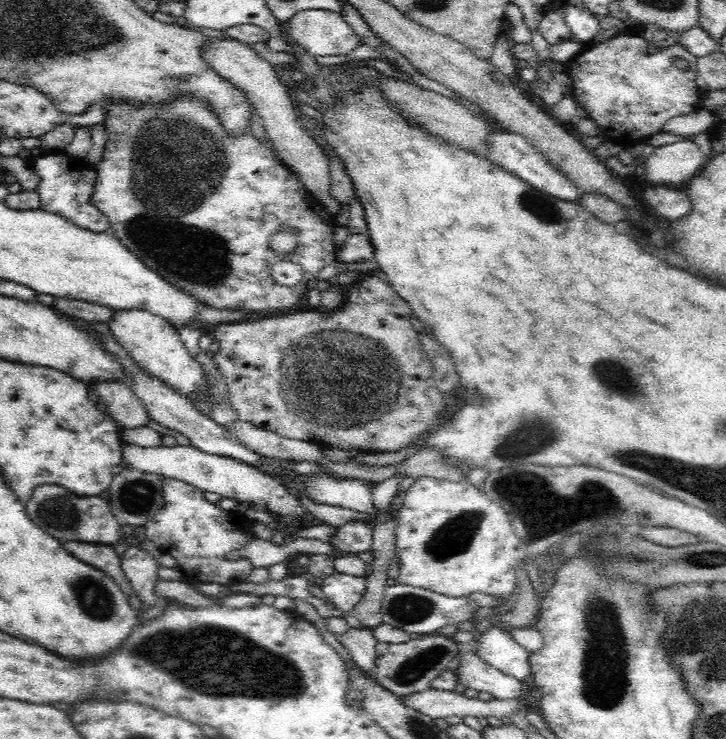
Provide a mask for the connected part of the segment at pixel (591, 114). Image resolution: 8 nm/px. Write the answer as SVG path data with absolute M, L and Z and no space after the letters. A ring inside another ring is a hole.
M623 30L619 36L585 45L566 63L566 72L572 80L572 96L576 102L584 104L588 117L599 126L601 135L612 141L622 140L620 138L641 138L646 141L653 134L662 132L663 126L671 118L692 114L701 108L702 96L696 85L697 56L690 54L680 43L650 50L646 39L638 31L632 33L632 30ZM676 58L686 60L688 68L677 68L674 65Z

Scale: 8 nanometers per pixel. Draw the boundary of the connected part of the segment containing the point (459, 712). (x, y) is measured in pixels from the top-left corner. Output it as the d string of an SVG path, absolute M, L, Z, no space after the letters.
M432 688L426 692L402 697L402 703L432 719L446 719L451 716L462 718L471 716L479 719L488 716L498 719L511 718L514 714L518 714L522 708L517 699L493 699L489 702L483 702L477 698L466 698L464 694Z

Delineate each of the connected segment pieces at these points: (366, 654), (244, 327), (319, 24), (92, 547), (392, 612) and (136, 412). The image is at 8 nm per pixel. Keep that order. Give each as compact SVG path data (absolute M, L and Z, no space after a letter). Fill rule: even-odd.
M351 627L345 633L336 635L336 637L349 650L359 669L368 678L374 678L372 672L376 662L376 645L379 641L376 640L373 629Z
M382 275L365 276L360 278L344 296L344 302L340 309L326 311L299 311L292 314L276 314L260 316L254 322L244 324L224 323L214 328L214 341L220 343L220 350L213 359L220 374L226 378L229 390L229 397L232 406L238 411L237 417L244 422L251 422L261 426L270 432L275 432L286 438L313 441L325 446L353 450L375 452L396 452L412 444L424 432L431 430L438 421L438 414L444 410L444 396L436 386L433 377L433 364L428 358L426 351L422 349L419 342L420 333L414 329L410 318L413 316L413 309L399 295L397 290L386 281Z
M308 9L297 12L287 21L285 34L292 43L298 43L308 53L316 56L348 55L361 45L356 31L344 21L340 13L331 10Z
M70 541L63 543L64 548L86 564L105 572L113 578L125 595L135 602L135 590L130 586L121 567L121 556L114 551L114 547L107 544L94 544L93 542Z
M396 583L386 587L381 613L384 624L401 628L415 637L434 633L438 628L444 628L447 624L464 622L476 614L479 608L468 595L452 597L419 586Z
M100 380L90 382L89 387L96 391L99 400L108 407L107 413L121 428L146 426L151 419L142 401L124 382Z

